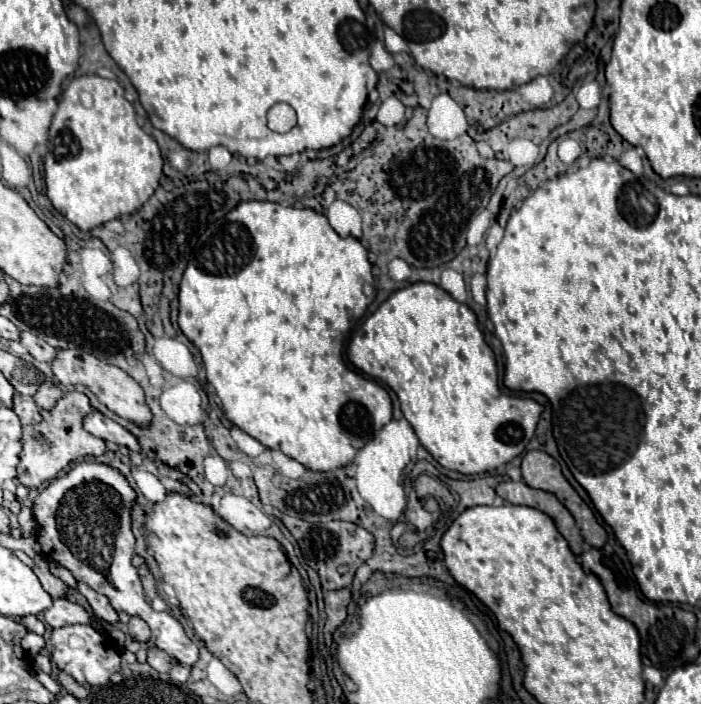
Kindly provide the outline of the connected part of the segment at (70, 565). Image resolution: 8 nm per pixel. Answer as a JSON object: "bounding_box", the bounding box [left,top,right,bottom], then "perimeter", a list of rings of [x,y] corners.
{"bounding_box":[32,462,198,666],"perimeter":[[[80,462],[66,476],[50,482],[32,504],[36,518],[36,540],[42,556],[68,568],[78,582],[86,582],[104,594],[116,612],[142,618],[152,630],[152,642],[184,666],[198,660],[198,646],[186,636],[180,622],[170,612],[154,612],[144,598],[138,570],[132,566],[134,534],[130,530],[130,510],[136,492],[126,478],[106,464]]]}

